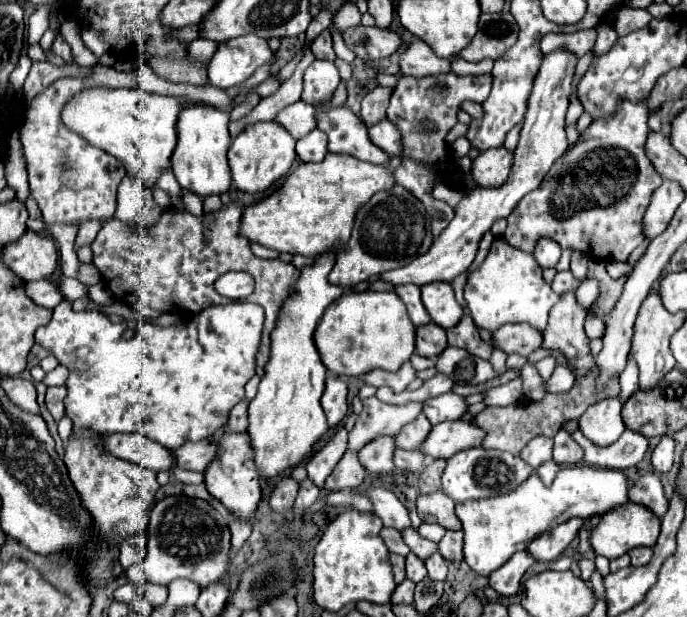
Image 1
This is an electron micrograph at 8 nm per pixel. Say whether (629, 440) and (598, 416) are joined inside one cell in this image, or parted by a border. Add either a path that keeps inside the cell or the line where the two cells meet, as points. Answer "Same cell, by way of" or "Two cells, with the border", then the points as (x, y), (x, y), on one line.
Two cells, with the border (579, 430), (582, 431), (585, 438), (589, 439), (589, 442), (605, 447), (616, 442), (627, 428)

